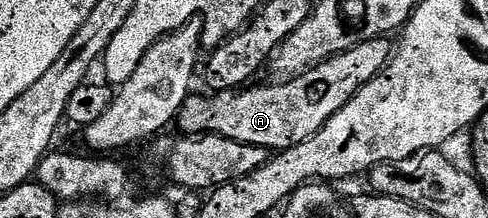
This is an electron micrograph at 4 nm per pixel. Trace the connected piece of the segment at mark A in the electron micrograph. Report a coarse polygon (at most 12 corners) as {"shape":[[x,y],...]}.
{"shape":[[389,38],[205,99],[176,127],[281,153],[385,72]]}

